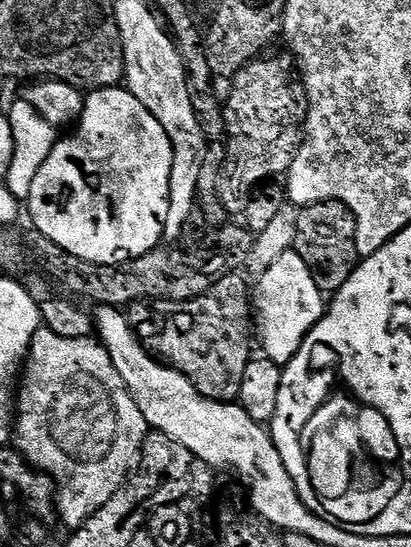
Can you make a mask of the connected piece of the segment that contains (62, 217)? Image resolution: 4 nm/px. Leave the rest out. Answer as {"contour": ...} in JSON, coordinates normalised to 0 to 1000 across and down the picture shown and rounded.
{"contour":[[[285,157],[277,161],[236,161],[212,170],[204,186],[204,205],[197,207],[190,225],[173,236],[165,250],[139,254],[131,274],[122,274],[122,289],[102,296],[102,311],[92,311],[92,325],[83,325],[83,340],[73,340],[73,355],[63,367],[63,388],[78,393],[75,415],[100,424],[124,442],[136,444],[170,466],[207,473],[209,479],[231,483],[302,483],[309,475],[336,472],[365,457],[392,452],[399,439],[399,415],[404,413],[406,386],[414,384],[414,325],[416,303],[423,298],[423,274],[404,238],[394,238],[394,223],[326,179],[309,159]]]}

